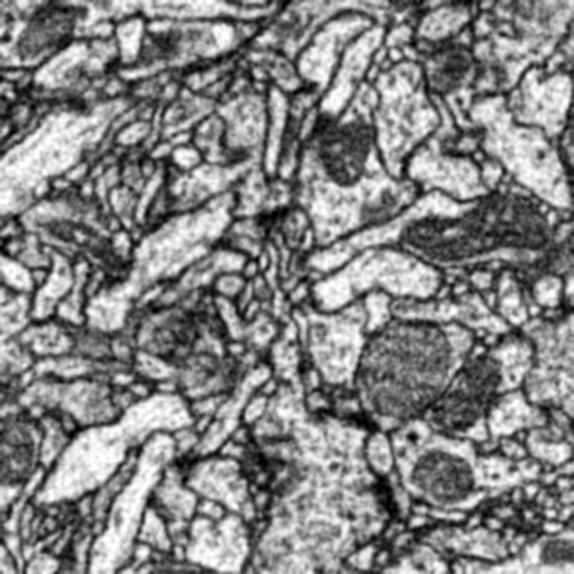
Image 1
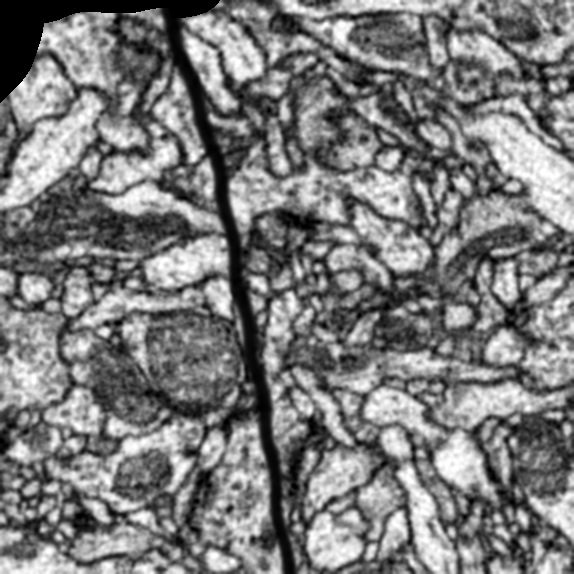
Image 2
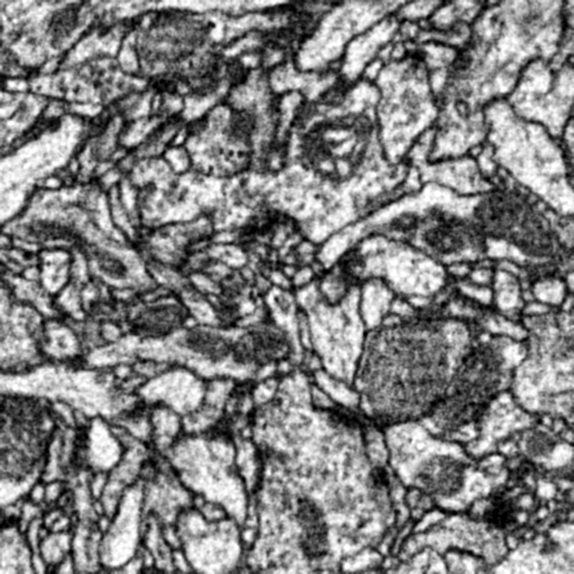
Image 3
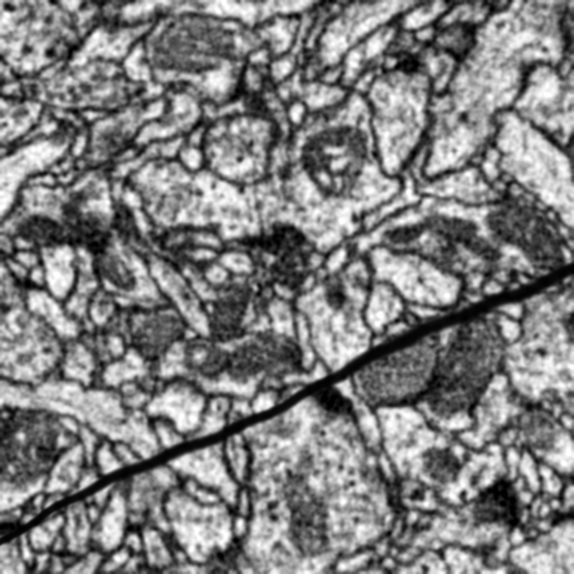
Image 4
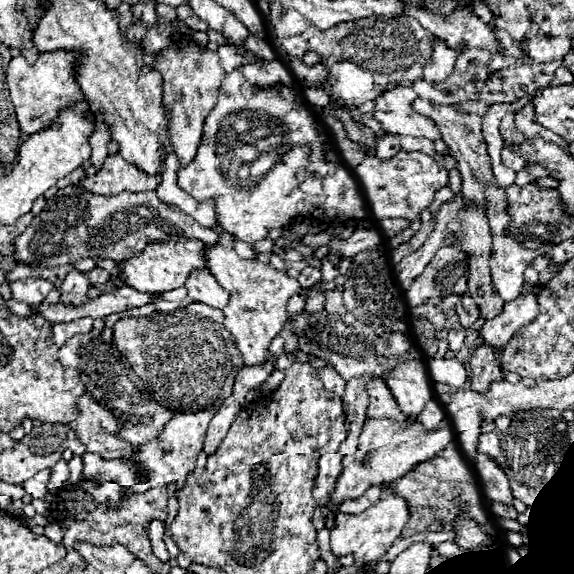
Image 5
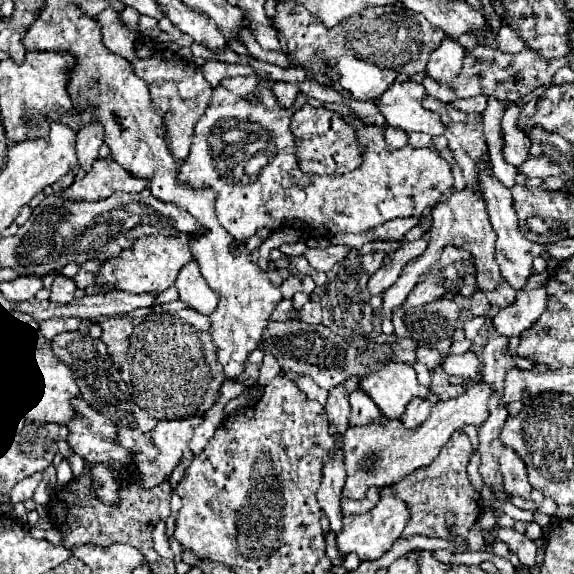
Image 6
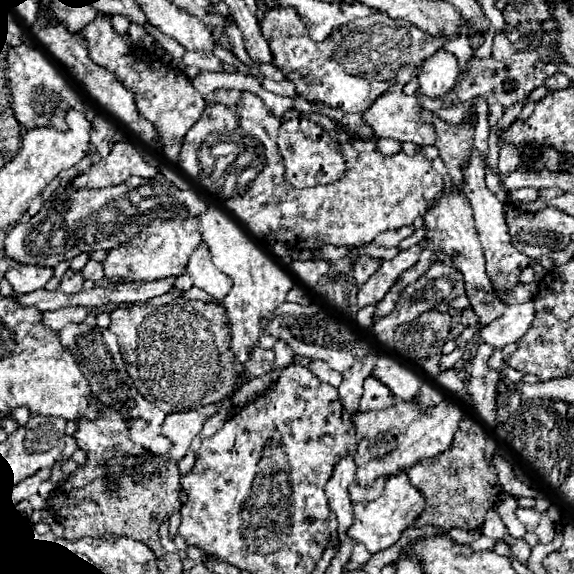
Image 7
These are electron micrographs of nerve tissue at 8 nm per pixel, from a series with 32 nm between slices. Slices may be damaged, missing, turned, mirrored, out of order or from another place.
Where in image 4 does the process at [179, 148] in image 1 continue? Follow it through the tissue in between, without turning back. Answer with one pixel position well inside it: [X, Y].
[193, 158]

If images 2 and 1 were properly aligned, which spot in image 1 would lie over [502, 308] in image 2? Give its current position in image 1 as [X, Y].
[60, 301]

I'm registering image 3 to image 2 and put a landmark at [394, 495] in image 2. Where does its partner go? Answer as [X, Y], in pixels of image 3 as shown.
[160, 496]

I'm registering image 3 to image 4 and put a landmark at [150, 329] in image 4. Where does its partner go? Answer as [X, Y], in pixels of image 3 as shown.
[146, 316]

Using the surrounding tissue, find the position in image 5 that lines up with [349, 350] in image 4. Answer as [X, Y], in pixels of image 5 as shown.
[247, 326]

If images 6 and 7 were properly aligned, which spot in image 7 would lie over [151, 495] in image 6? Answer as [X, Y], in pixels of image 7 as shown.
[157, 488]

